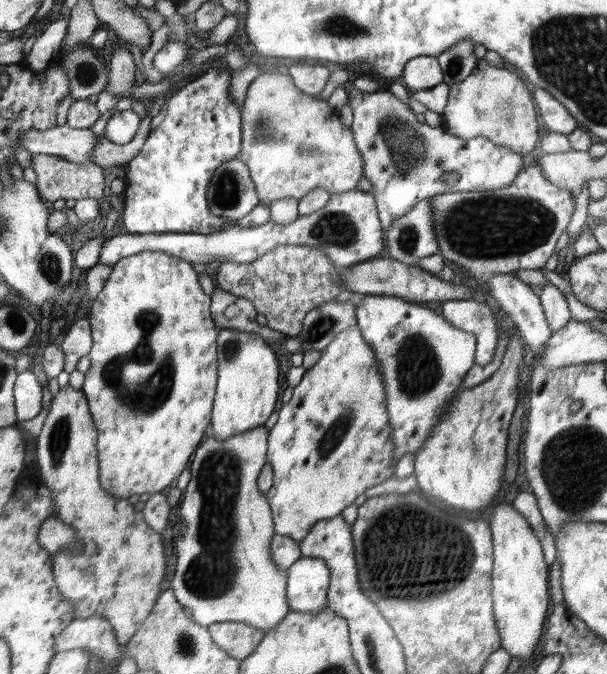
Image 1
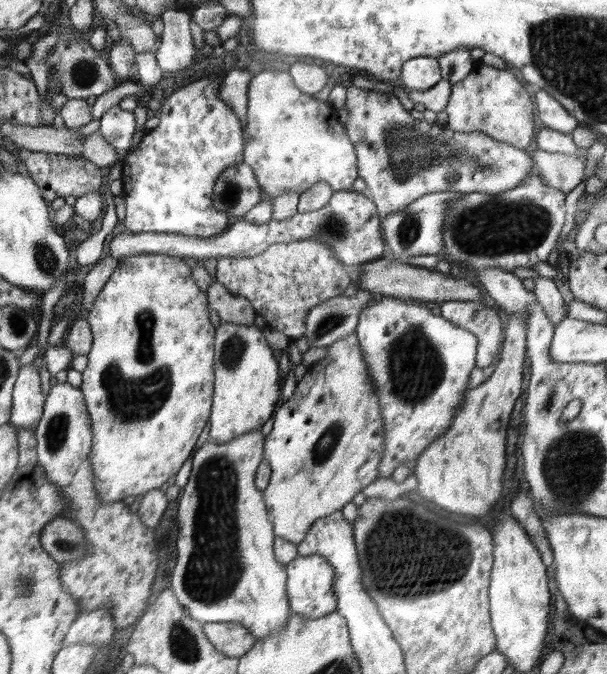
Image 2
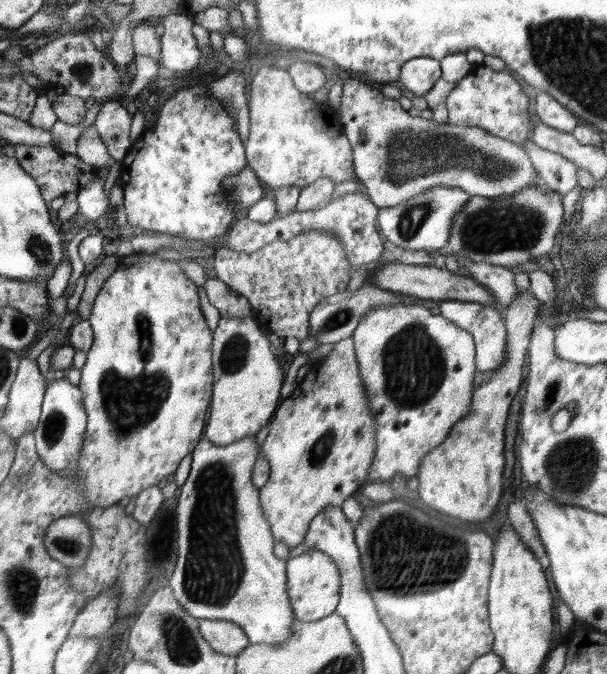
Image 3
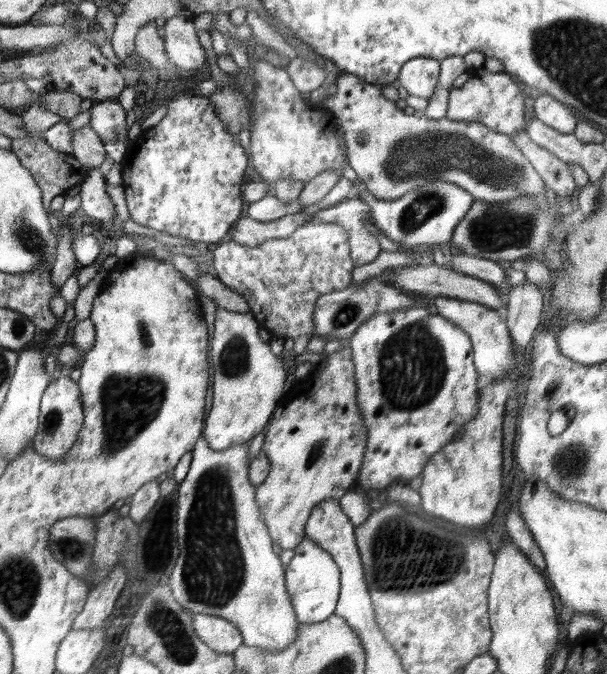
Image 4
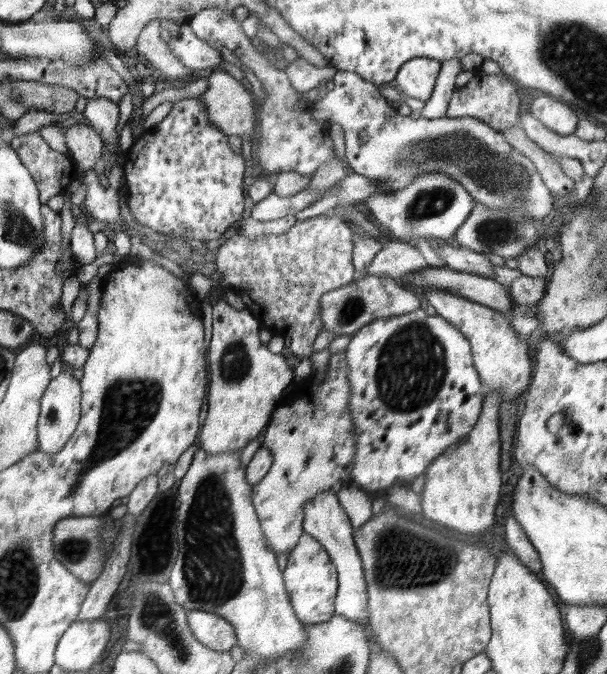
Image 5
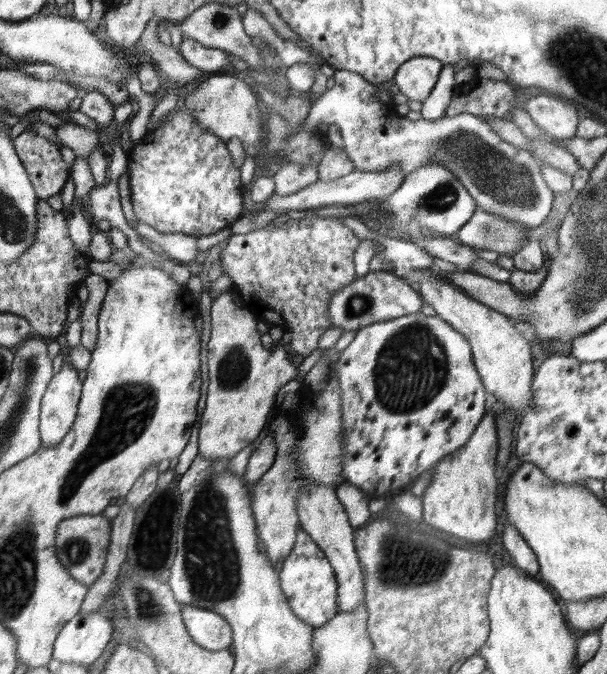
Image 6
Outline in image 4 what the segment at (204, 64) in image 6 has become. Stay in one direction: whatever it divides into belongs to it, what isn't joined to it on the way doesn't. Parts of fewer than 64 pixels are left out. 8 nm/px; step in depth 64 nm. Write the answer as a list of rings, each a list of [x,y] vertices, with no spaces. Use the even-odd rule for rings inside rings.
[[[168,18],[164,28],[164,49],[174,65],[183,70],[196,70],[207,64],[208,54],[196,35],[193,18]]]

